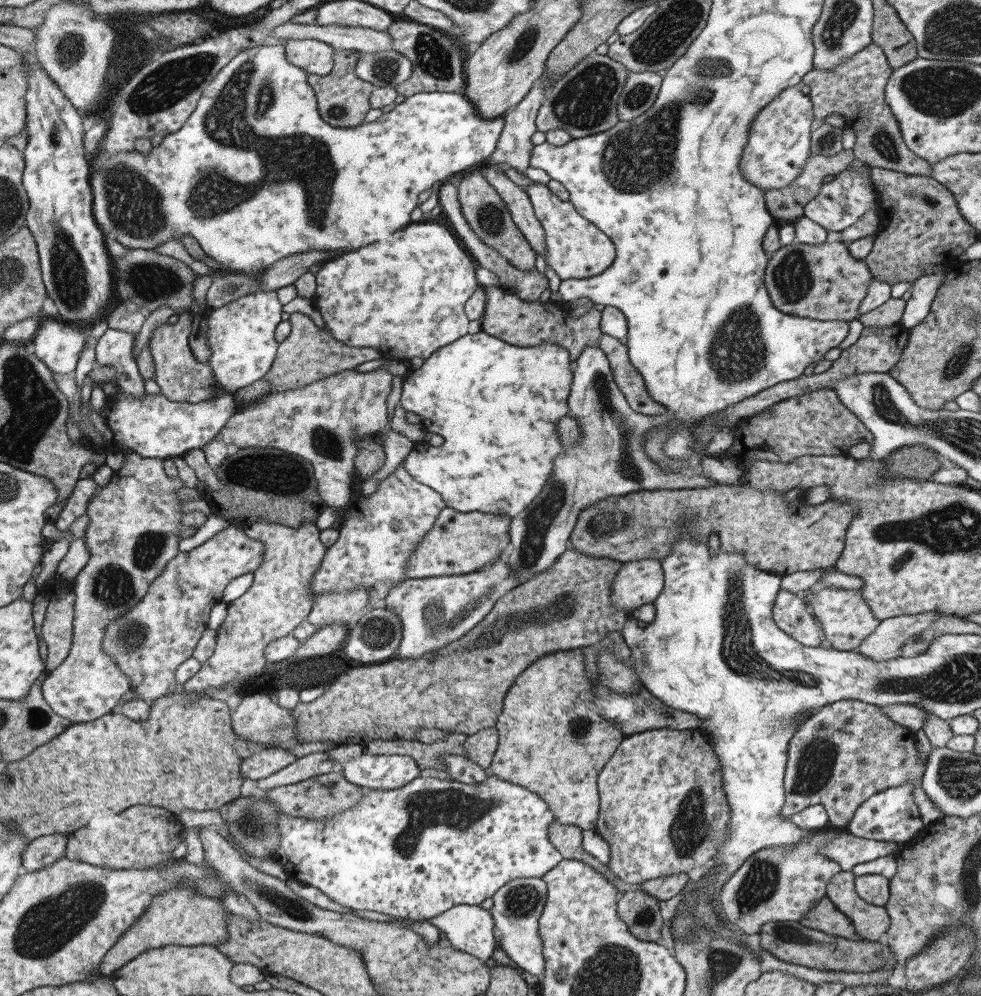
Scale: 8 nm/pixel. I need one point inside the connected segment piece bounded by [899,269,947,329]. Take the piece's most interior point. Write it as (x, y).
(923, 289)

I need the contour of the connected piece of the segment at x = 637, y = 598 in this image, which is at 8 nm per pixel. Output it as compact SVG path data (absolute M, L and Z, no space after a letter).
M644 558L623 562L610 586L612 607L630 618L633 610L649 604L663 590L663 572L658 560Z

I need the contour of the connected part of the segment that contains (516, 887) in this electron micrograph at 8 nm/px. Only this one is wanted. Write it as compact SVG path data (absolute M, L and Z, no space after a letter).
M541 878L513 879L499 887L491 896L493 904L488 910L493 926L499 931L499 948L519 968L531 976L543 976L543 945L539 939L538 919L546 899L546 884Z

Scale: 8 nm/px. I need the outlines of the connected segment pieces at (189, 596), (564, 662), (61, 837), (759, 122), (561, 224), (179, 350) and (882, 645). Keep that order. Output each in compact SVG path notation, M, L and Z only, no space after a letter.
M229 525L225 527L223 530L217 532L211 536L209 540L203 542L199 546L188 550L187 552L178 552L165 566L163 570L161 570L161 574L149 584L147 587L146 593L143 595L143 598L139 599L139 602L130 608L127 612L120 614L117 618L110 620L104 626L103 640L101 643L101 650L106 652L110 656L110 659L117 665L117 668L128 678L130 682L131 690L136 691L136 696L138 698L143 698L143 700L155 700L159 697L172 694L173 692L177 692L180 690L178 686L178 682L175 678L176 668L181 664L184 660L192 656L193 649L195 648L196 642L202 636L202 632L207 628L208 623L208 614L209 611L214 610L217 606L222 605L222 594L223 589L227 587L227 584L234 580L236 577L242 576L243 574L254 573L255 570L259 568L259 564L262 561L263 554L263 543L258 540L253 540L251 537L247 536L242 529L236 529L234 526Z
M582 647L571 650L560 650L550 652L540 657L537 657L531 664L528 664L511 683L507 689L504 699L502 700L501 713L496 718L494 728L498 732L498 745L494 752L494 757L491 759L487 773L497 775L501 780L511 781L513 784L518 784L520 787L526 788L528 791L534 792L540 799L545 801L545 804L550 808L554 820L559 824L573 824L582 830L594 829L594 822L598 815L599 801L597 777L603 765L614 755L615 749L624 739L624 734L620 728L605 717L599 714L599 708L595 706L594 694L592 693L592 684L588 679L586 668L584 665L584 654Z
M67 833L39 836L28 842L22 852L23 872L33 872L63 857L66 850Z
M801 83L785 88L775 96L775 100L764 104L751 119L750 127L747 129L748 137L740 154L738 169L746 182L761 190L772 190L772 188L783 188L795 180L811 155L809 124L812 118L812 104Z
M533 183L525 188L525 192L534 215L543 228L543 237L546 240L545 263L561 281L572 278L588 279L610 266L615 258L614 244L594 224L585 220L569 200L561 201L547 185L541 183Z
M188 312L178 314L177 322L165 323L162 319L152 328L148 349L154 362L154 378L160 393L170 401L189 401L191 403L205 399L214 399L220 394L229 393L221 388L211 374L211 369L205 363L194 359L188 345L192 316Z
M929 611L886 618L879 622L855 650L866 659L874 661L892 659L910 636L927 629L941 617L939 611Z

